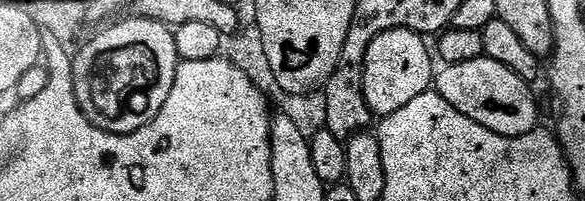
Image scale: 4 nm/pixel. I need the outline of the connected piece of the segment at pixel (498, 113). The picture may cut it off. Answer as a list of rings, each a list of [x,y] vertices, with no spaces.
[[[482,55],[463,63],[441,65],[438,70],[435,92],[455,107],[459,115],[467,115],[467,119],[479,123],[479,127],[487,127],[487,131],[504,137],[517,137],[534,128],[533,101],[524,83],[517,78],[520,76],[503,63]]]

